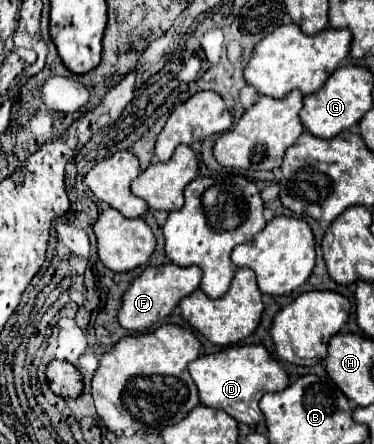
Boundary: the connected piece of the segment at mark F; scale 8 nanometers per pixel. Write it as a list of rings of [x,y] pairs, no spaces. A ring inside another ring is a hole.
[[[171,262],[161,266],[149,266],[123,292],[117,320],[125,330],[147,330],[159,318],[169,316],[169,312],[179,304],[179,300],[191,294],[199,286],[199,282],[201,282],[201,270],[197,266],[179,268],[177,264]]]

